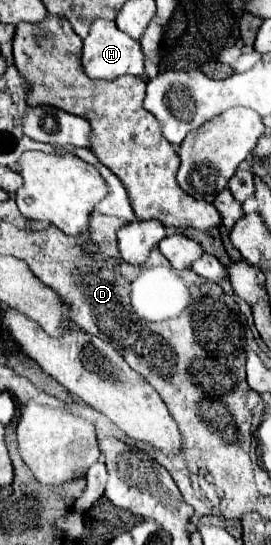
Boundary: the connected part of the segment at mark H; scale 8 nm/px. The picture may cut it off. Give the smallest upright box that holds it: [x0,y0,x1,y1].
[81,19,149,79]

